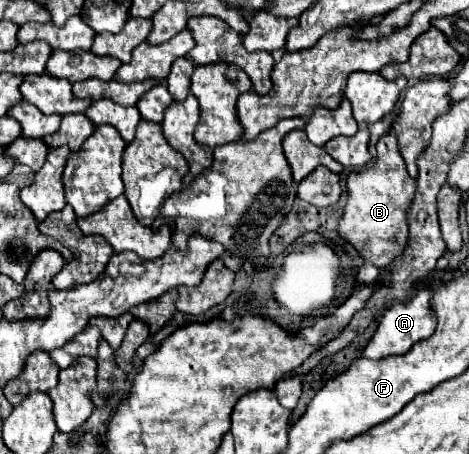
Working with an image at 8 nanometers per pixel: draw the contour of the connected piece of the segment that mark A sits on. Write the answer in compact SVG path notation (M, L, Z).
M420 288L414 296L408 298L408 302L394 302L384 312L376 334L372 336L372 340L364 348L362 356L370 358L370 360L380 360L380 358L386 358L392 354L404 354L412 348L412 344L428 338L436 330L436 316L430 308L430 300L432 300L432 292L428 288Z

